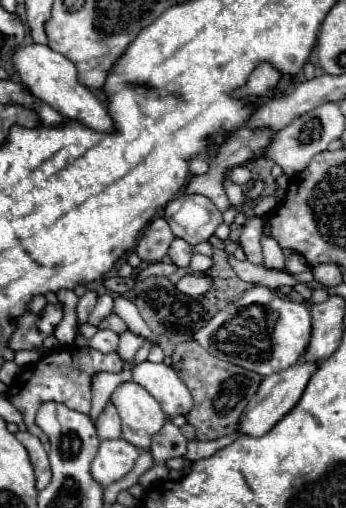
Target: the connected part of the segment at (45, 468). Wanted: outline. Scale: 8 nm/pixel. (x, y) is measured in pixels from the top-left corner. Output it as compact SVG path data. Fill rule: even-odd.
M18 431L16 437L26 447L28 455L30 455L30 461L32 461L32 467L34 467L34 475L36 475L36 489L42 491L46 487L46 483L50 483L50 479L52 479L50 465L48 465L48 455L46 455L40 439L30 435L28 431L26 433Z

